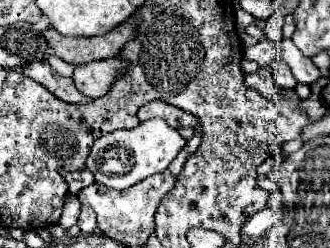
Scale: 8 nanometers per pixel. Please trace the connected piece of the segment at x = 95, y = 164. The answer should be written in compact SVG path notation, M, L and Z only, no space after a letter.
M153 118L141 122L133 130L115 130L113 134L97 138L87 158L87 168L93 172L95 182L115 190L125 190L153 174L163 172L183 148L185 148L185 138L181 138L181 134L175 128L167 126L163 120Z

